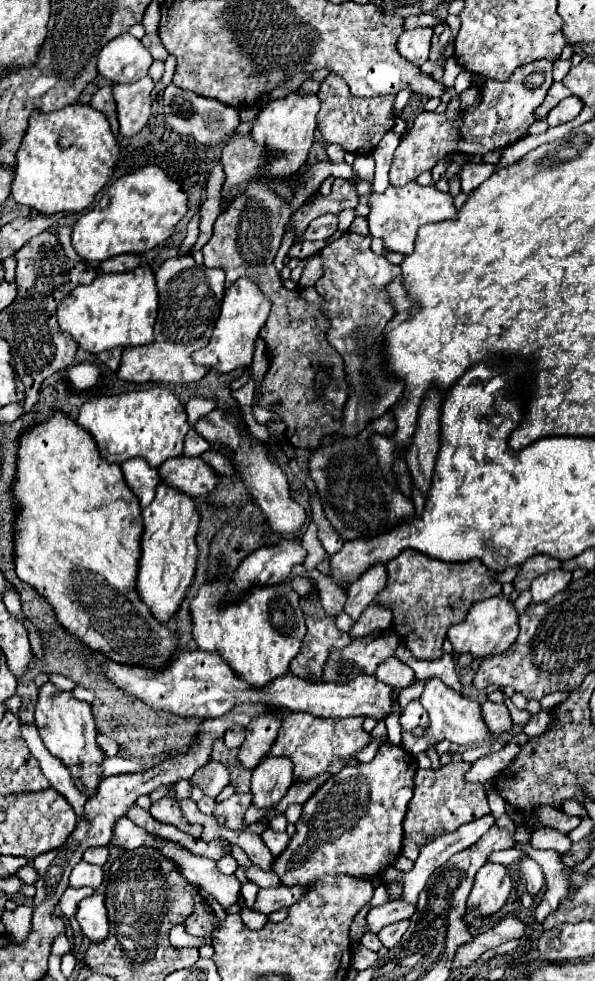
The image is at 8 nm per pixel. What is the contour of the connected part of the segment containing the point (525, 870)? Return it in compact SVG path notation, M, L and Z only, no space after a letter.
M524 858L524 860L520 860L518 870L522 872L522 876L526 880L526 890L530 894L538 894L544 886L544 874L542 874L540 866L532 858Z

